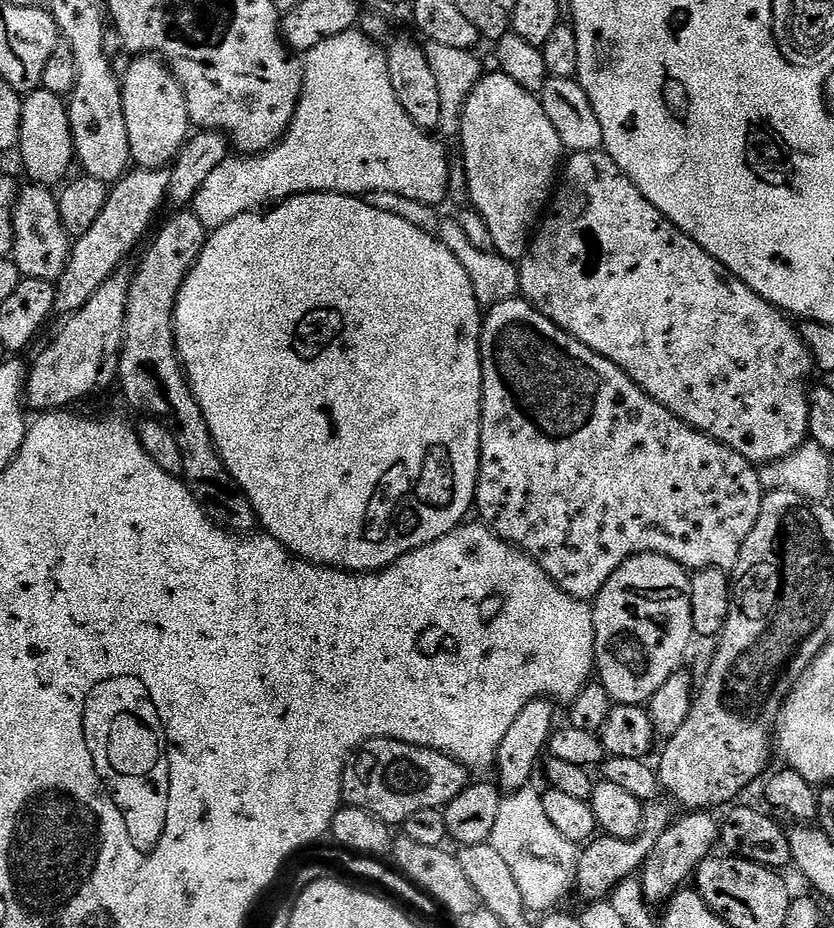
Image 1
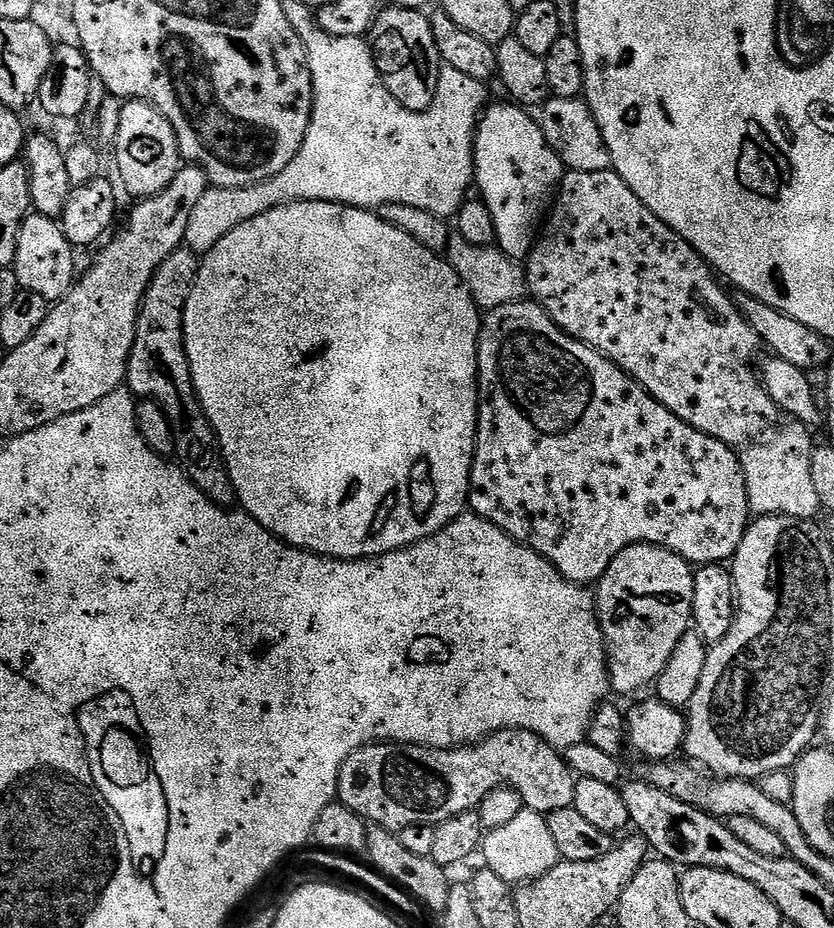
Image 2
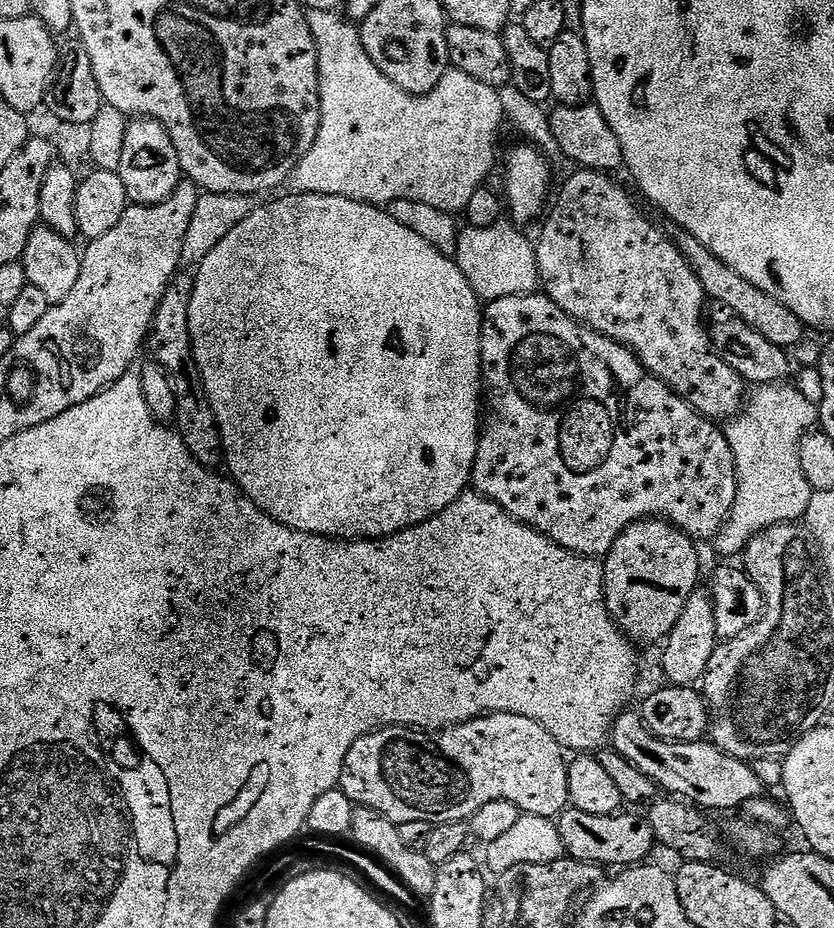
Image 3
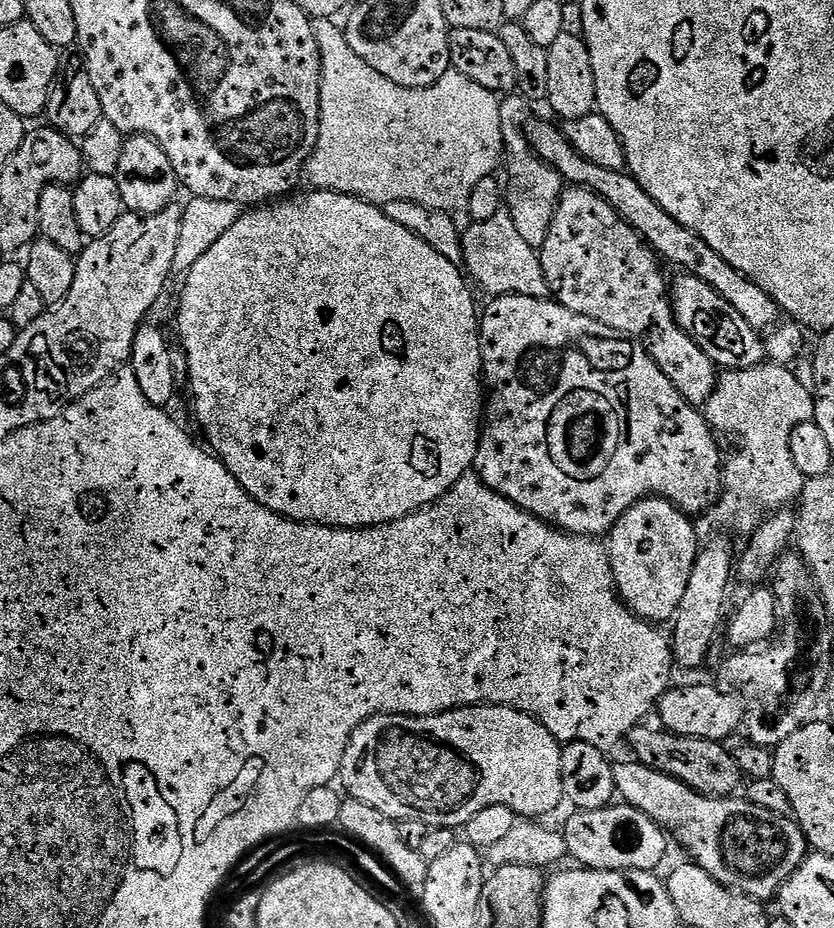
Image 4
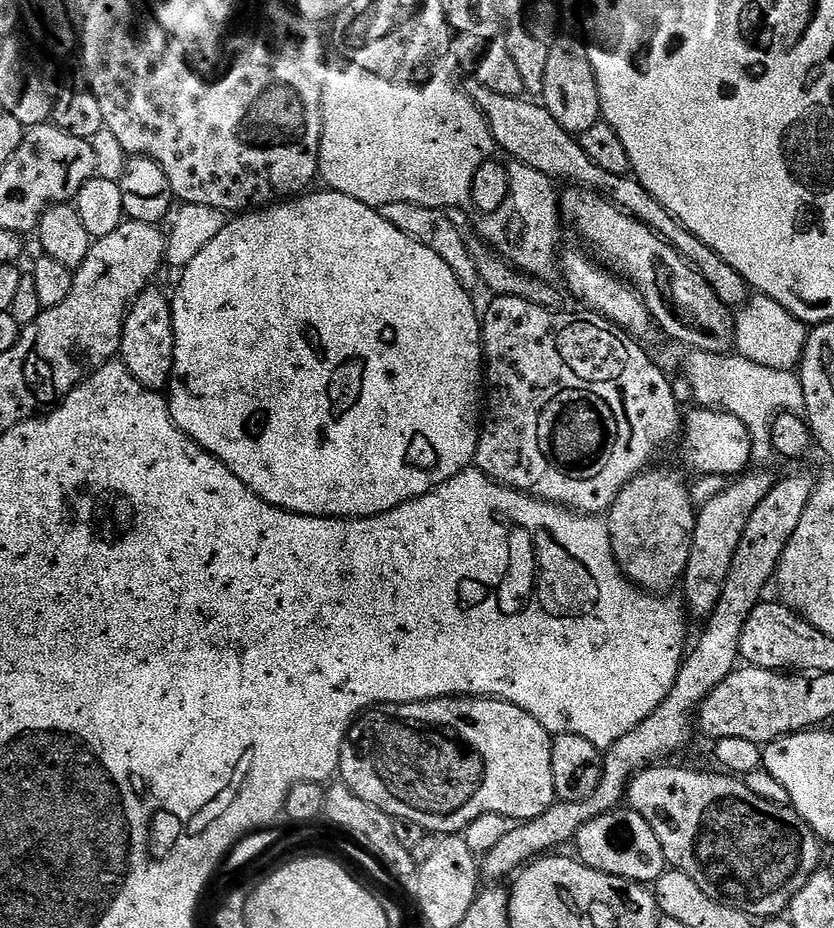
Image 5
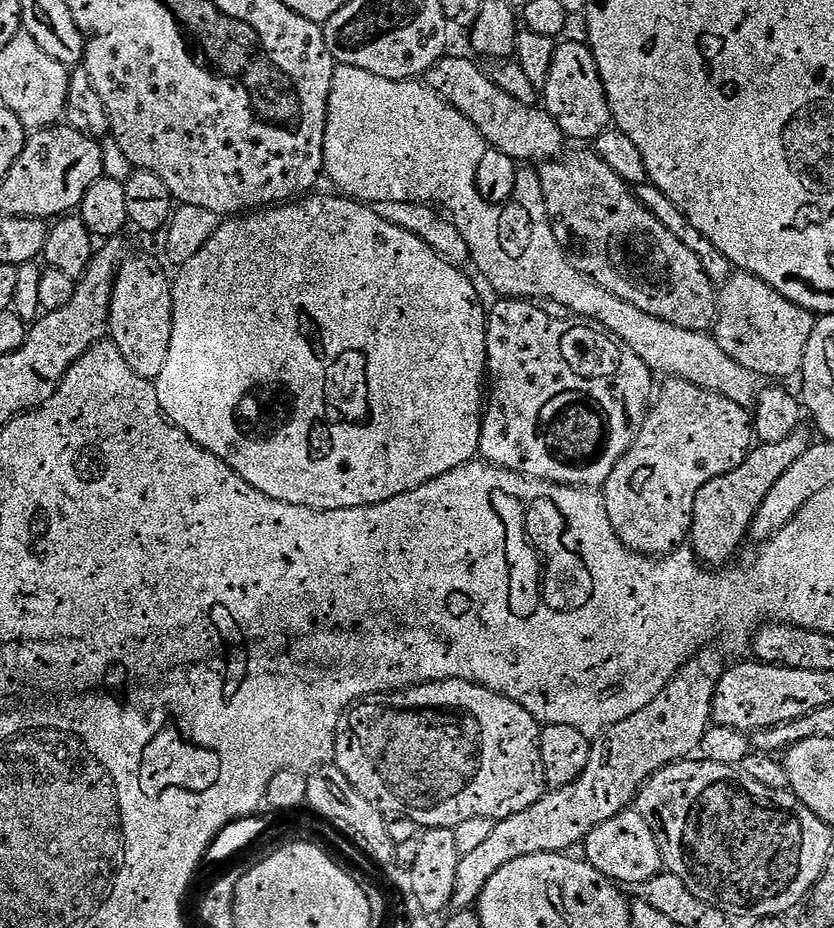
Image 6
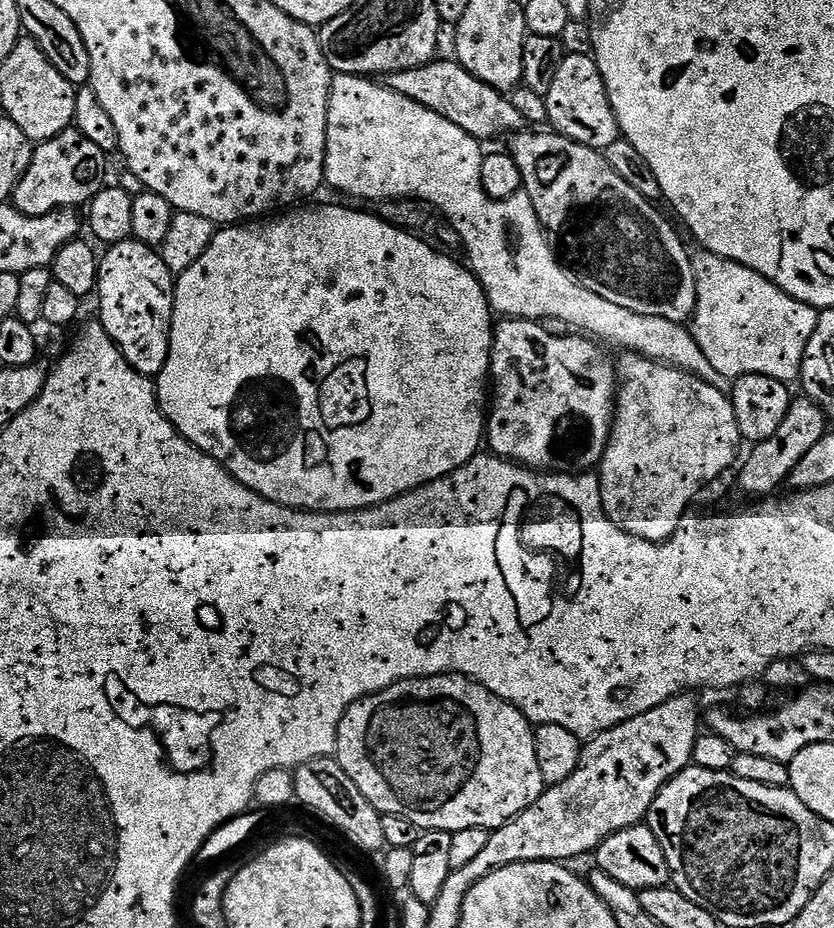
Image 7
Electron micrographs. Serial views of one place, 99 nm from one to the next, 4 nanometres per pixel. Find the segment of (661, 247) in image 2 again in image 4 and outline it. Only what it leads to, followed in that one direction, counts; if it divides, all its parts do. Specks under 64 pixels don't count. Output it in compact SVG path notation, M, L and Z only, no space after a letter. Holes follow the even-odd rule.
M575 186L565 187L564 192L560 195L560 200L556 204L556 213L550 222L550 230L546 234L546 242L538 250L540 254L540 265L546 274L546 282L548 283L548 291L554 297L557 304L562 305L566 310L574 310L574 314L582 314L586 318L594 318L594 322L602 322L602 326L611 328L613 333L619 334L621 337L627 338L637 344L641 344L650 354L650 358L655 364L667 374L670 382L674 382L674 386L678 390L678 394L682 394L682 398L688 404L693 406L702 406L710 398L710 394L716 389L718 379L718 369L716 363L702 351L693 340L687 336L678 326L678 322L672 313L672 297L670 295L669 277L664 277L662 261L656 255L656 251L649 246L640 233L635 232L623 218L614 210L614 206L610 206L610 202L606 202L598 194L594 194L585 188Z

